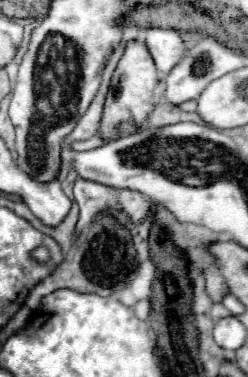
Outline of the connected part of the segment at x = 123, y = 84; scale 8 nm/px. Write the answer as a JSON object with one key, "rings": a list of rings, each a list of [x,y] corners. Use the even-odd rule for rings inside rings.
{"rings":[[[130,40],[126,44],[126,50],[114,70],[112,84],[106,96],[106,106],[104,106],[104,116],[100,124],[100,134],[106,140],[114,140],[120,134],[132,134],[140,124],[146,122],[148,114],[154,110],[154,88],[158,84],[158,70],[156,64],[146,48],[144,42],[140,40]]]}

